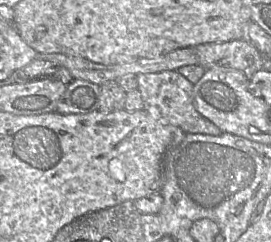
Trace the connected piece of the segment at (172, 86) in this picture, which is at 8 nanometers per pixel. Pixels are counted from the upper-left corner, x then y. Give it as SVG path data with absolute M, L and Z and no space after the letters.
M162 71L158 73L137 74L137 90L139 90L143 110L155 120L181 128L186 134L207 134L217 136L223 133L214 123L203 117L193 104L193 88L189 80L178 71Z

